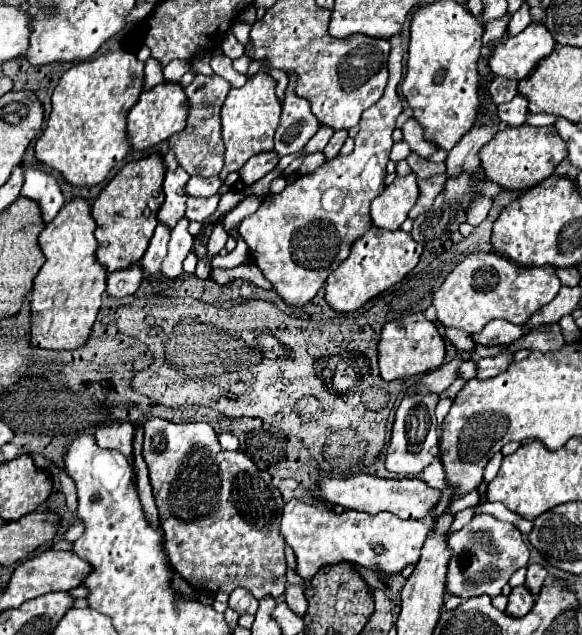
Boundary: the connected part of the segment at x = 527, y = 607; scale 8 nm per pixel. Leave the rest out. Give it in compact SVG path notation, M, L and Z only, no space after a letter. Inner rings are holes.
M525 585L513 587L511 595L509 595L509 605L507 605L507 613L513 617L521 617L527 615L531 611L535 603L535 597L529 593L529 589Z

